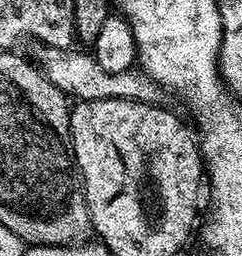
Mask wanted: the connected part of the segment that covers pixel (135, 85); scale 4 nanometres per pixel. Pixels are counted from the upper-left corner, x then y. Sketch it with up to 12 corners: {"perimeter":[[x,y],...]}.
{"perimeter":[[38,45],[36,65],[77,102],[156,103],[144,72],[103,72],[81,48]]}

